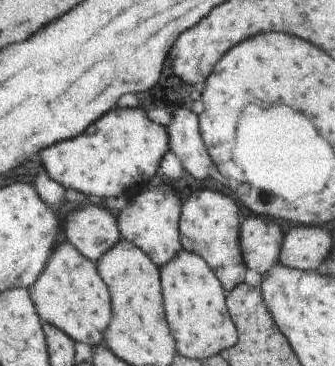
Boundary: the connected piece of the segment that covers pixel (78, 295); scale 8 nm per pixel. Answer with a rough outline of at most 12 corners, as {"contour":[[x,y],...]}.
{"contour":[[71,242],[30,288],[39,319],[93,348],[111,321],[95,262]]}

